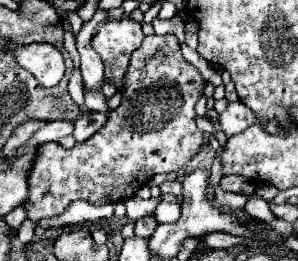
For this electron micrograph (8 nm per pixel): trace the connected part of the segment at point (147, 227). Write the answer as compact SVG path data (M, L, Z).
M143 217L135 223L135 235L137 237L151 237L155 227L157 227L157 221L153 217Z

